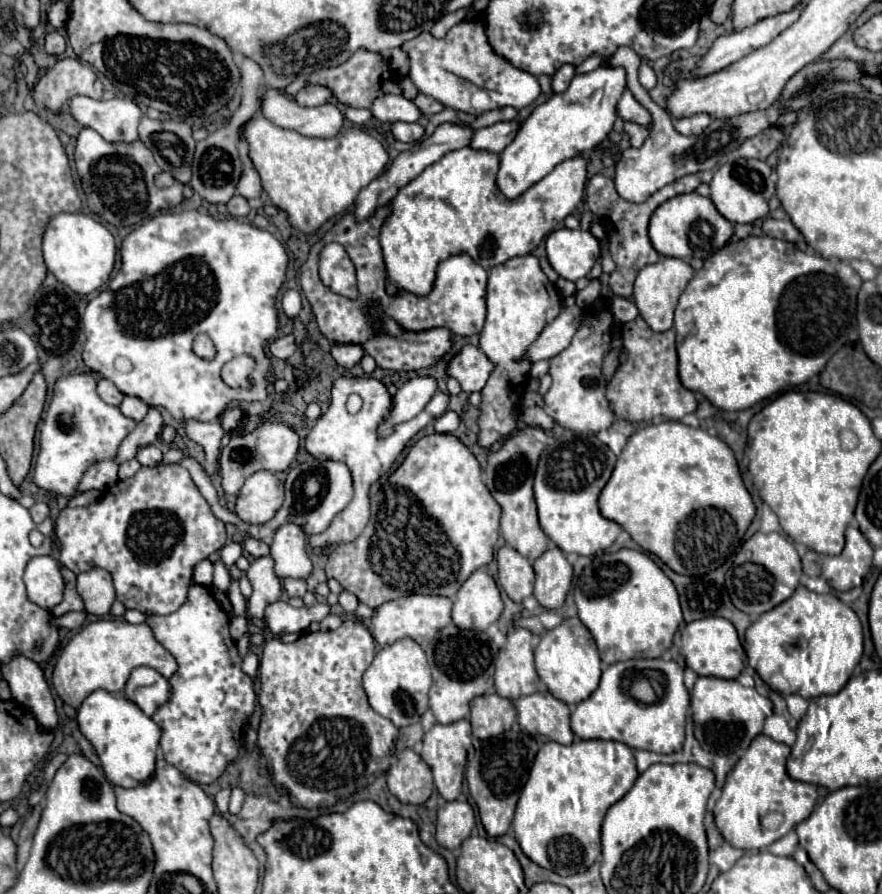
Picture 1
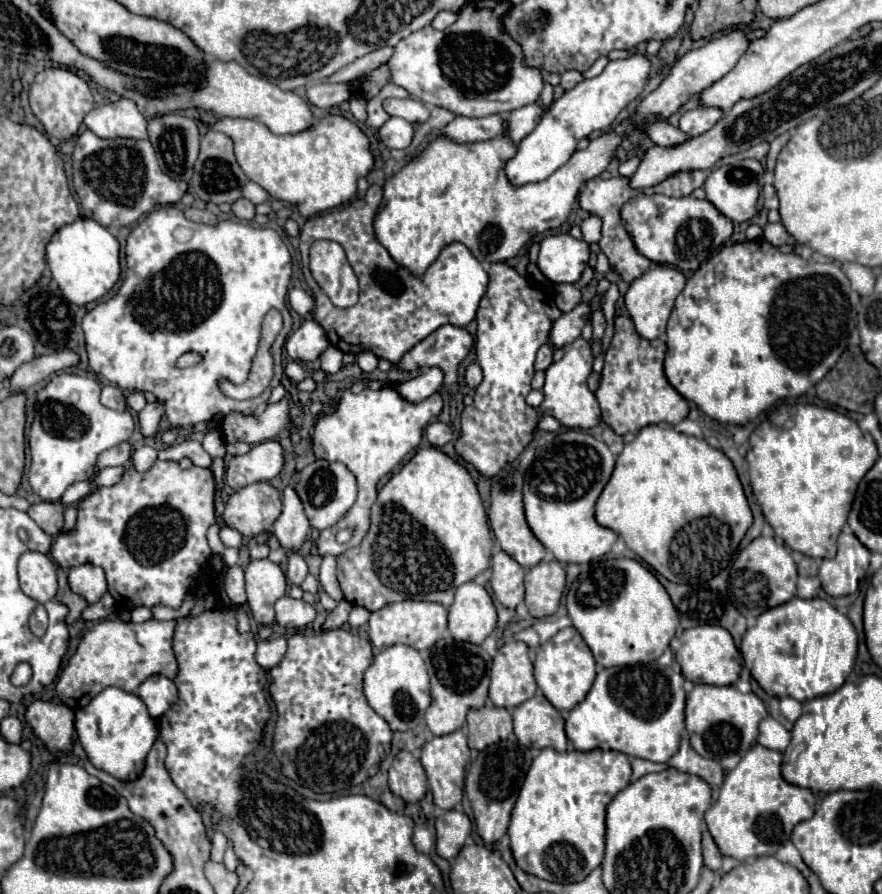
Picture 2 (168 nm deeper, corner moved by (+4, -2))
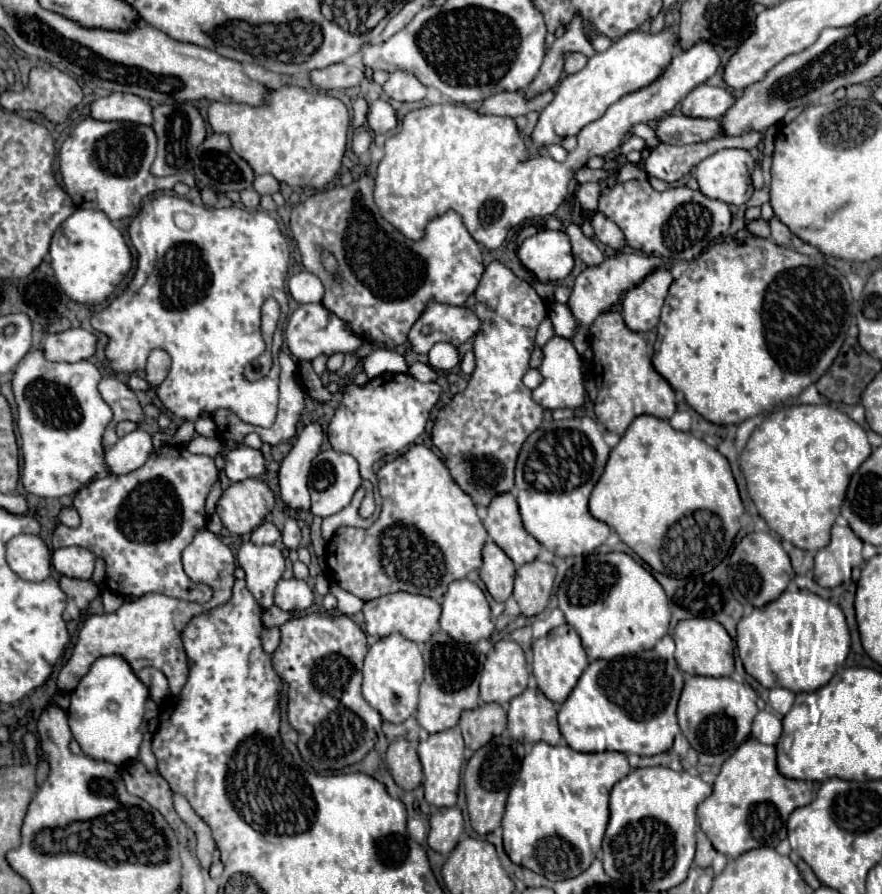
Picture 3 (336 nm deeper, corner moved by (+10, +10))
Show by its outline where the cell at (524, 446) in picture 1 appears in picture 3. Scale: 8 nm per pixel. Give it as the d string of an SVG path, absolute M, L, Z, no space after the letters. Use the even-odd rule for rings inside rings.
M511 492L499 494L491 500L483 526L493 542L513 560L513 564L521 566L537 558L541 544L523 528L517 500Z

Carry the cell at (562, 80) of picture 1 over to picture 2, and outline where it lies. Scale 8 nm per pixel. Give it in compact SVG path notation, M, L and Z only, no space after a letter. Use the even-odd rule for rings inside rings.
M567 70L563 76L561 76L561 88L563 90L571 90L575 84L579 84L583 80L583 76L581 76L581 72L577 72L577 70Z

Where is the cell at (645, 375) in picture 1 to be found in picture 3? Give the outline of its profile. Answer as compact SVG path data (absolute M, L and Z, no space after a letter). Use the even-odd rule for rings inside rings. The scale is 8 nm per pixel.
M615 310L599 314L591 324L589 346L593 350L593 374L599 390L595 416L607 432L621 436L641 414L651 414L661 420L669 420L675 414L675 392L651 364L653 344L655 332L631 332Z

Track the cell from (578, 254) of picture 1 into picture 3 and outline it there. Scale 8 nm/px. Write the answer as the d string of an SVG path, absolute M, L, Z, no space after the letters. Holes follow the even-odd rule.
M543 230L525 238L517 250L517 258L541 282L563 280L573 270L571 242L563 230Z

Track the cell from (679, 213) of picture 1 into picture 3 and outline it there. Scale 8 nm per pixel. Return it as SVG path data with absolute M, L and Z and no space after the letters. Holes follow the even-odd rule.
M627 180L615 184L609 194L599 198L599 206L593 212L581 210L581 218L591 220L597 212L605 214L623 230L625 242L633 250L661 254L671 260L697 258L709 246L709 242L723 234L731 224L731 212L725 202L711 200L687 186L657 192L647 180Z

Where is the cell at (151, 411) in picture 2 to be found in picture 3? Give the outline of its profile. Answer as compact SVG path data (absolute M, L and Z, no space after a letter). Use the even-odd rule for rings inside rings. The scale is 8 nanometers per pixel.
M157 348L149 354L147 368L145 368L145 374L147 374L145 378L151 384L151 388L157 388L165 380L165 376L169 374L169 368L171 368L171 356L165 350Z

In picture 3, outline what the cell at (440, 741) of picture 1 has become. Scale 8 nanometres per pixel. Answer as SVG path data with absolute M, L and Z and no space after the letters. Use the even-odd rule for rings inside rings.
M457 728L445 730L445 732L437 732L431 734L427 740L423 740L417 748L421 764L423 764L423 788L425 788L425 800L431 806L437 808L449 808L455 806L457 802L457 792L459 792L459 778L461 778L461 766L463 766L463 738L459 734Z

